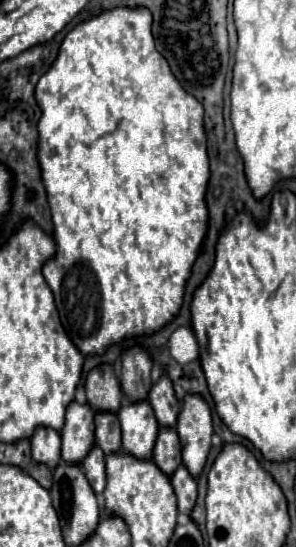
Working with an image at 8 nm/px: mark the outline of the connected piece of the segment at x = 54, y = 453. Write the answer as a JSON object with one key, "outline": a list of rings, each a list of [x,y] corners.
{"outline":[[[37,429],[31,439],[31,457],[35,463],[55,469],[61,461],[61,437],[53,429]]]}

